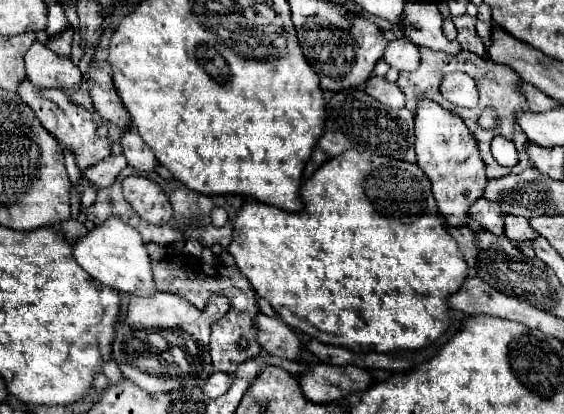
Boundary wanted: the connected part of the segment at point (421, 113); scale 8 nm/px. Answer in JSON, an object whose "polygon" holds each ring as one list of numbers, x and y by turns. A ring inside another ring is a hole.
{"polygon":[[420,99,414,113,414,135,416,135,416,159,418,167,428,175,432,183,432,193,438,205,438,213,450,225,468,223,468,207,482,197,482,187,486,185,484,163,478,155,476,141,462,117,452,111,442,109,430,99]]}

